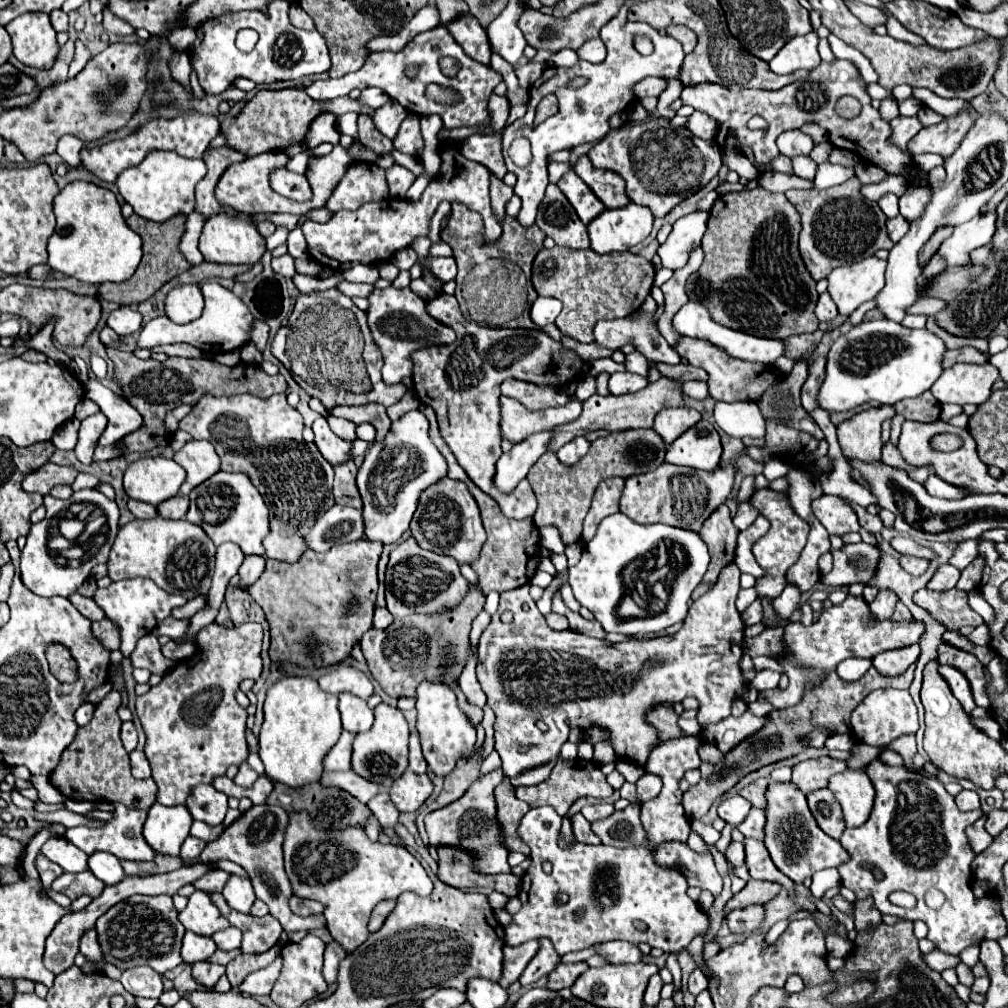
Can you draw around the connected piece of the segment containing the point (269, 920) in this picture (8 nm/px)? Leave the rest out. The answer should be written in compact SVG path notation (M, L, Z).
M221 893L211 895L213 903L219 907L221 915L237 929L241 929L243 933L243 941L241 941L241 951L243 953L265 953L269 951L281 935L281 927L279 921L273 919L271 915L265 917L253 917L253 915L243 915L239 911L233 911Z

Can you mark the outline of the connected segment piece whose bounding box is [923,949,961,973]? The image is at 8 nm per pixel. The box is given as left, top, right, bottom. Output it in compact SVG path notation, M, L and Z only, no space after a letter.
M935 949L933 953L929 953L929 955L923 955L923 959L925 959L925 963L931 967L931 969L935 969L935 971L945 971L945 969L949 969L949 967L957 967L959 965L959 957L957 955L947 955L947 953L943 953L943 951L939 951L939 949Z

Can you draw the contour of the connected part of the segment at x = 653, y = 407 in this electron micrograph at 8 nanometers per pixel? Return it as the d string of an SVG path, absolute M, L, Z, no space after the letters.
M659 379L657 383L651 383L649 387L645 387L643 391L637 391L637 393L631 393L631 395L619 395L619 397L613 397L613 395L607 395L607 397L599 397L599 395L591 395L585 403L583 403L583 413L563 425L563 427L557 427L557 433L555 433L555 443L551 443L551 451L557 451L561 445L569 443L571 439L575 437L581 437L589 431L597 431L597 429L607 429L607 431L627 431L627 429L651 429L653 427L653 419L655 415L665 409L665 407L683 407L685 401L683 401L683 389L679 383L675 381L669 381L669 379Z

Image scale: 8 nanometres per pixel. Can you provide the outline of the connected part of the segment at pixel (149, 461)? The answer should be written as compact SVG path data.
M141 457L133 461L123 477L125 493L151 505L159 505L179 493L185 481L185 471L173 459Z

